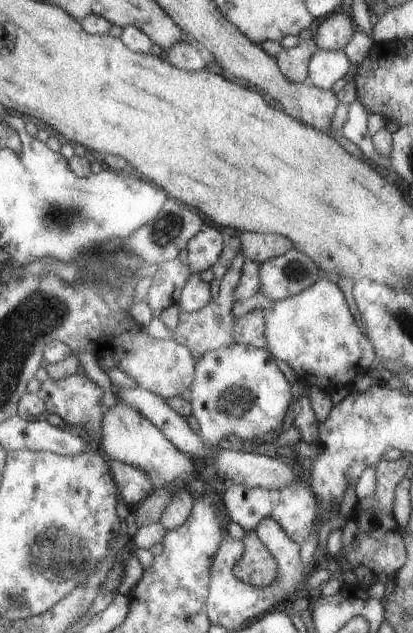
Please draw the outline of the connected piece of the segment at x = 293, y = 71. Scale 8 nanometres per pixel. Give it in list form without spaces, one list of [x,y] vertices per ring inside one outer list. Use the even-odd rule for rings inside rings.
[[[312,39],[300,40],[295,46],[281,49],[274,57],[278,70],[290,82],[302,83],[308,75],[309,58],[316,49],[317,46]]]

